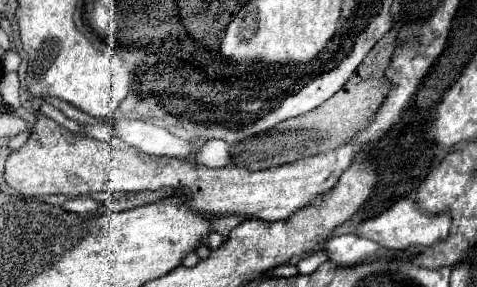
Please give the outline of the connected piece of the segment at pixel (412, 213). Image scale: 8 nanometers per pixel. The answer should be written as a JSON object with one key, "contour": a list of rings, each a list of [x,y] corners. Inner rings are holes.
{"contour":[[[403,198],[403,200],[397,200],[385,212],[381,212],[379,216],[363,220],[353,230],[353,234],[361,236],[361,238],[369,238],[369,240],[373,240],[379,246],[389,248],[389,250],[403,250],[403,248],[409,248],[411,244],[431,246],[437,240],[445,240],[447,234],[449,234],[449,226],[451,226],[451,216],[449,214],[437,214],[437,216],[421,214],[421,210],[417,210],[417,206],[411,198]]]}

